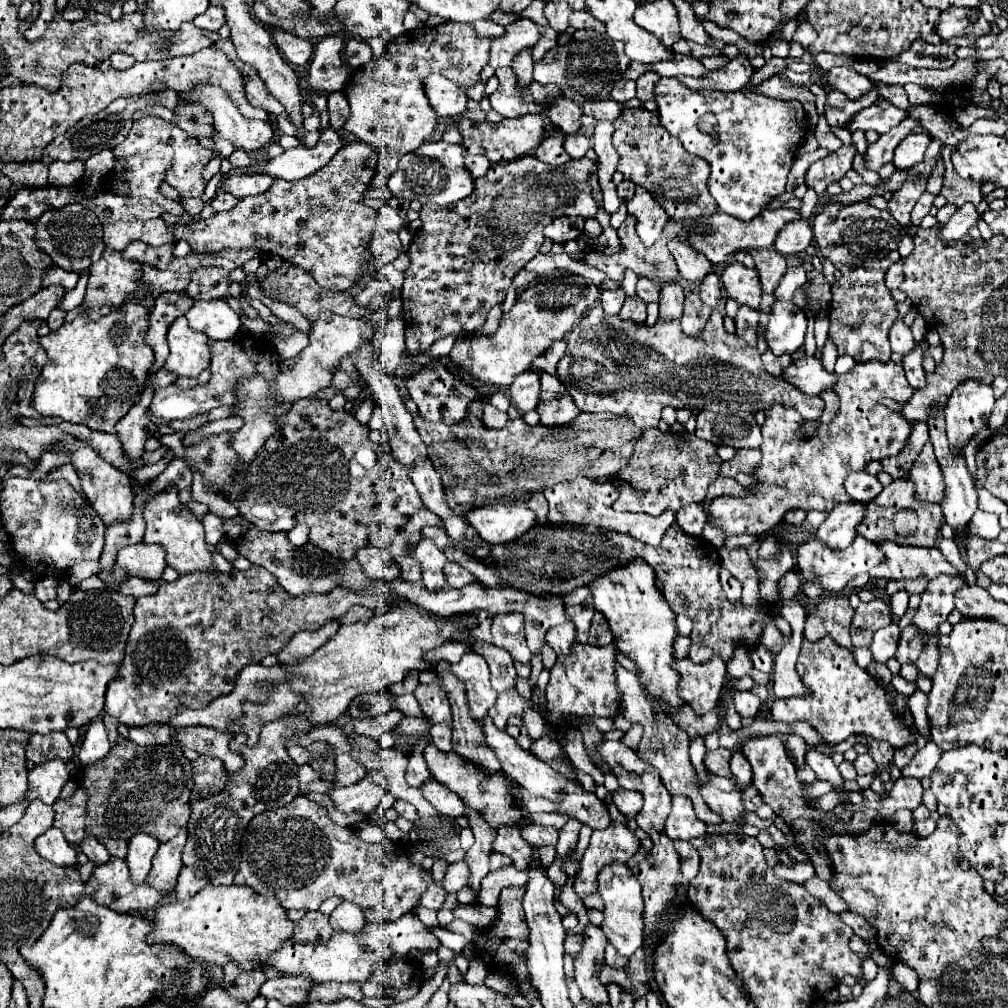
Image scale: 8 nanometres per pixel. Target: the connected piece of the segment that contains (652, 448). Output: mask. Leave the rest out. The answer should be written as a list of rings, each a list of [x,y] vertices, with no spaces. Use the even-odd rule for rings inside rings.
[[[659,428],[645,430],[631,464],[611,478],[613,486],[619,490],[613,508],[619,512],[645,512],[653,516],[659,516],[667,508],[677,512],[683,504],[701,502],[707,496],[709,484],[719,476],[719,466],[717,446],[707,440],[685,432],[661,432]],[[651,438],[657,438],[657,442]]]

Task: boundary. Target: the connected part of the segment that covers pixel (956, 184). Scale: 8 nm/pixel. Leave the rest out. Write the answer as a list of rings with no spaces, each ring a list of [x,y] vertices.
[[[945,146],[941,156],[945,162],[945,174],[943,174],[943,188],[941,188],[941,196],[947,198],[947,202],[955,204],[955,206],[963,206],[965,202],[973,202],[979,204],[983,200],[983,192],[981,188],[985,184],[979,184],[979,180],[963,180],[953,164],[951,164],[951,152],[955,152],[953,146]]]

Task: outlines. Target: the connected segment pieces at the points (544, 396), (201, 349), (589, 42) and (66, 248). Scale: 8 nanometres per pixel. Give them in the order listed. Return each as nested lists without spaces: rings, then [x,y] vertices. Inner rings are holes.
[[[541,372],[541,398],[537,406],[541,424],[547,424],[551,428],[569,424],[579,416],[579,408],[571,400],[565,384],[551,374]]]
[[[179,316],[173,322],[167,342],[171,348],[165,362],[167,370],[177,372],[179,376],[199,376],[201,370],[209,368],[209,338],[203,332],[191,330],[185,316]]]
[[[575,30],[573,40],[567,46],[549,50],[541,62],[533,64],[533,80],[541,86],[557,84],[563,96],[583,104],[589,100],[607,100],[613,84],[621,80],[621,74],[627,66],[629,58],[623,52],[623,44],[595,30]]]
[[[67,204],[65,208],[59,210],[49,210],[45,212],[37,222],[35,222],[37,234],[35,234],[35,242],[37,246],[47,252],[51,256],[51,260],[61,266],[67,272],[75,272],[79,274],[81,270],[87,270],[95,260],[99,260],[99,256],[105,250],[103,244],[103,228],[99,218],[83,208],[81,204]]]

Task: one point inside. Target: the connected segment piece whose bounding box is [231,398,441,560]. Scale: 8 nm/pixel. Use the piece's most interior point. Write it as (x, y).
(320, 469)

